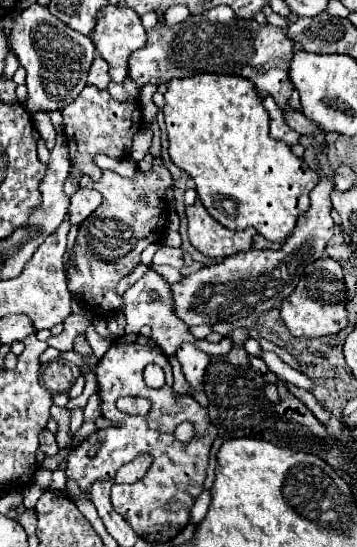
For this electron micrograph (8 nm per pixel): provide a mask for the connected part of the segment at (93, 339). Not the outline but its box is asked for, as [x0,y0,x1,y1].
[85,324,112,360]

